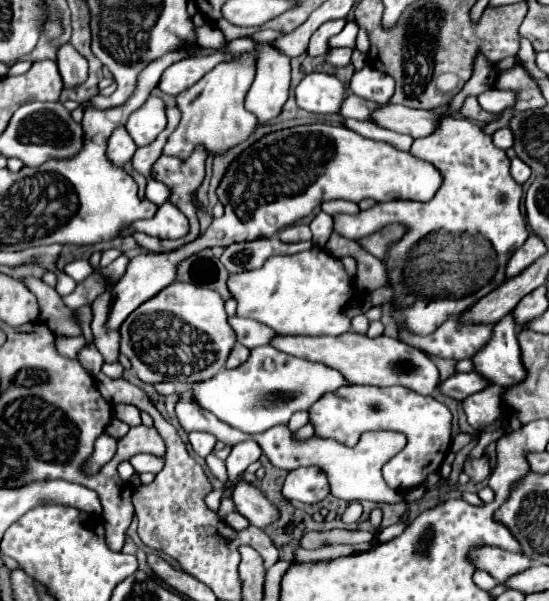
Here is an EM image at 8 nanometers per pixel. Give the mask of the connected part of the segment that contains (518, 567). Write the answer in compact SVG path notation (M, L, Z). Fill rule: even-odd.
M476 548L470 558L474 560L478 570L486 570L498 582L506 582L508 578L528 570L532 560L520 552L506 552L500 548Z

